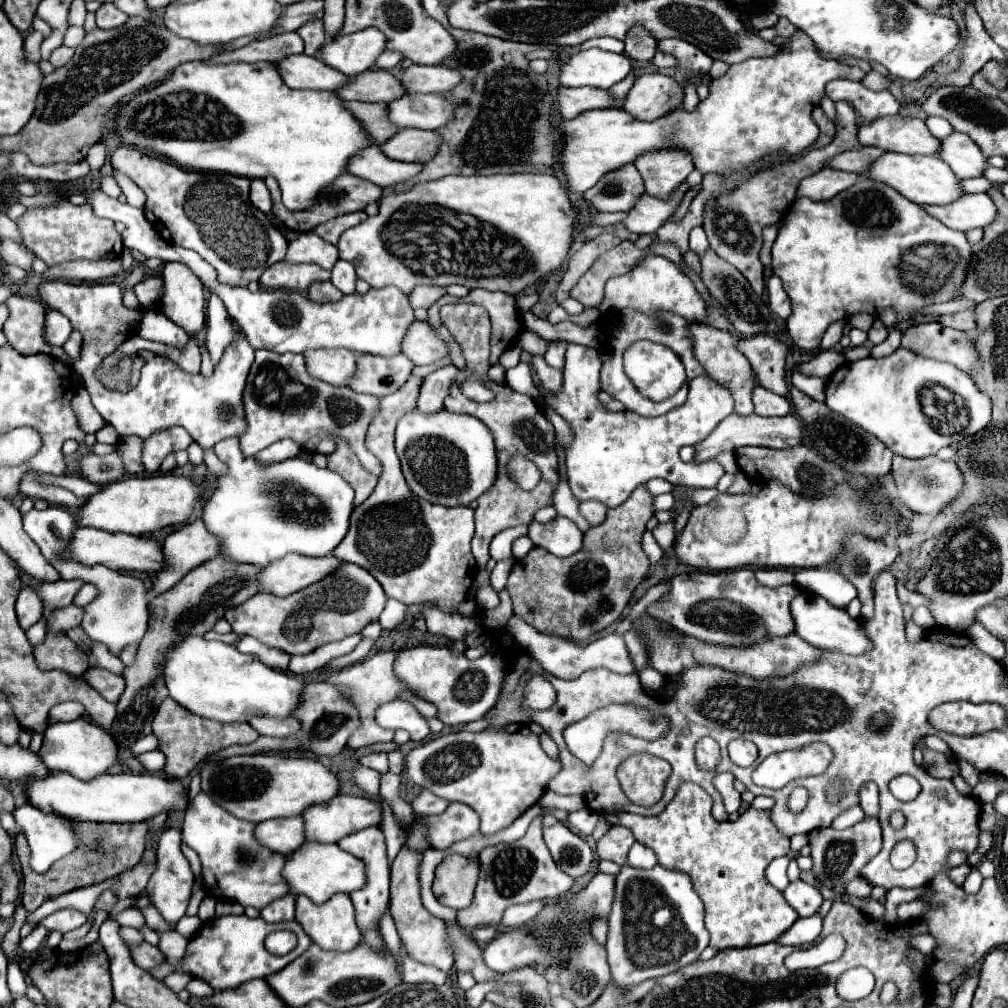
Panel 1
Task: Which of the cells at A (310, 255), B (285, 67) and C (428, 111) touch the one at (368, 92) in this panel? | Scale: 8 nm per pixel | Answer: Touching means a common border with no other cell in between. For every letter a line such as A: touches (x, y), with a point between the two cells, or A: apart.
A: apart
B: touches (342, 84)
C: touches (396, 99)

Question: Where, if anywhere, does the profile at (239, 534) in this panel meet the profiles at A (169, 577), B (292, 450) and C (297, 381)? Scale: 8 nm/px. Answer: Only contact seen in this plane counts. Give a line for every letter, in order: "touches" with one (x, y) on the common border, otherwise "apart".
A: touches (211, 534)
B: touches (274, 461)
C: touches (242, 450)

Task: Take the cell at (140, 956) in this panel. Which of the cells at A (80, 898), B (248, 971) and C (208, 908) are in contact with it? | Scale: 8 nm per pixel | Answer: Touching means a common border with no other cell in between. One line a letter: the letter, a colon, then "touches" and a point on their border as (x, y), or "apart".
A: apart
B: touches (156, 964)
C: apart

